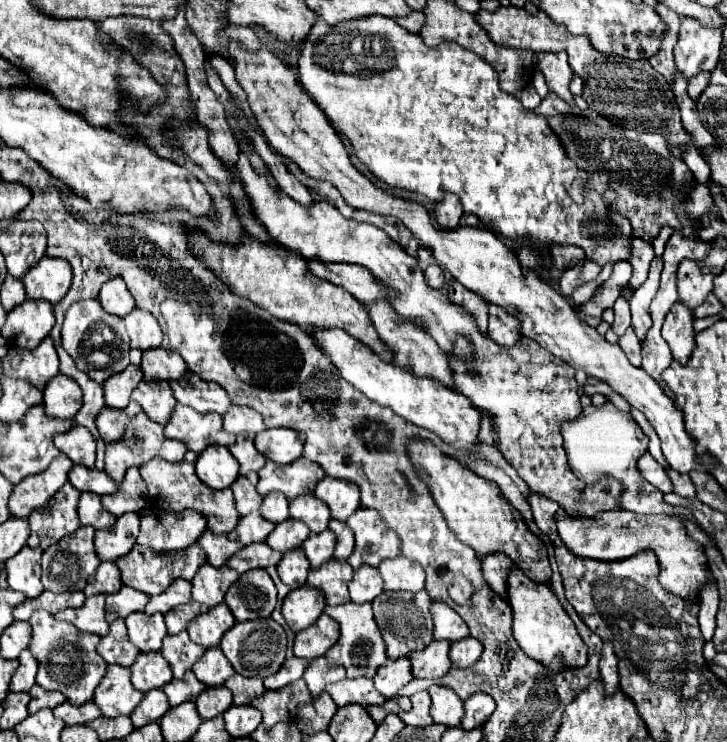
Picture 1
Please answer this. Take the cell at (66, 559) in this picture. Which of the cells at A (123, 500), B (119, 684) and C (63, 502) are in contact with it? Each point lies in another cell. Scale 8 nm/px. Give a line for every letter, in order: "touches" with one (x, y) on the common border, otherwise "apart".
A: apart
B: apart
C: touches (63, 537)

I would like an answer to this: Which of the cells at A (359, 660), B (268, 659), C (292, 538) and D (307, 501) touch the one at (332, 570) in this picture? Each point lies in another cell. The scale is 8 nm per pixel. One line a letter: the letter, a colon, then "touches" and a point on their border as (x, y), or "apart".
A: touches (338, 604)
B: apart
C: apart
D: apart

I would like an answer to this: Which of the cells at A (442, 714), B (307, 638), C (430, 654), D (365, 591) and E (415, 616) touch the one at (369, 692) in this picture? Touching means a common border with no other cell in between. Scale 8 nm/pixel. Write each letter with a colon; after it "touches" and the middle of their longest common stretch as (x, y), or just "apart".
A: apart
B: apart
C: apart
D: apart
E: apart

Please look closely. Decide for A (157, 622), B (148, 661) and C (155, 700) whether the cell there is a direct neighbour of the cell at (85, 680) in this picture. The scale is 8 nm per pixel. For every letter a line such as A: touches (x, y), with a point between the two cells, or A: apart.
A: apart
B: apart
C: apart

